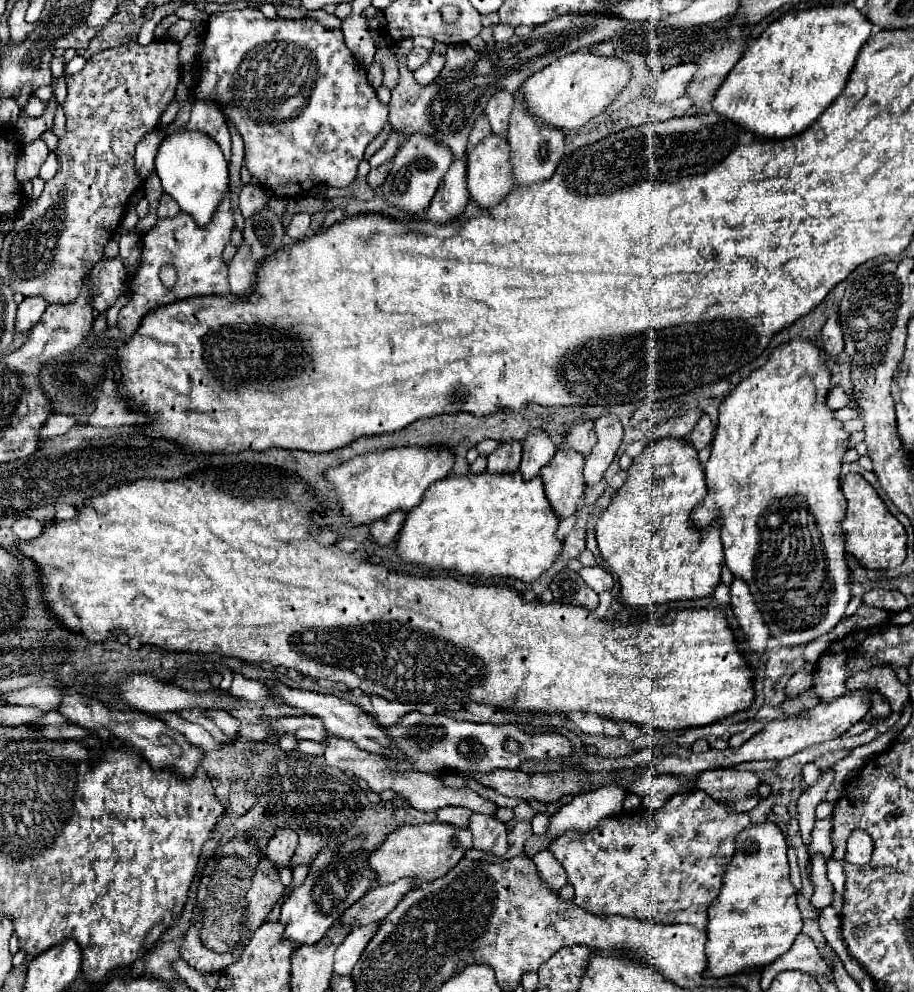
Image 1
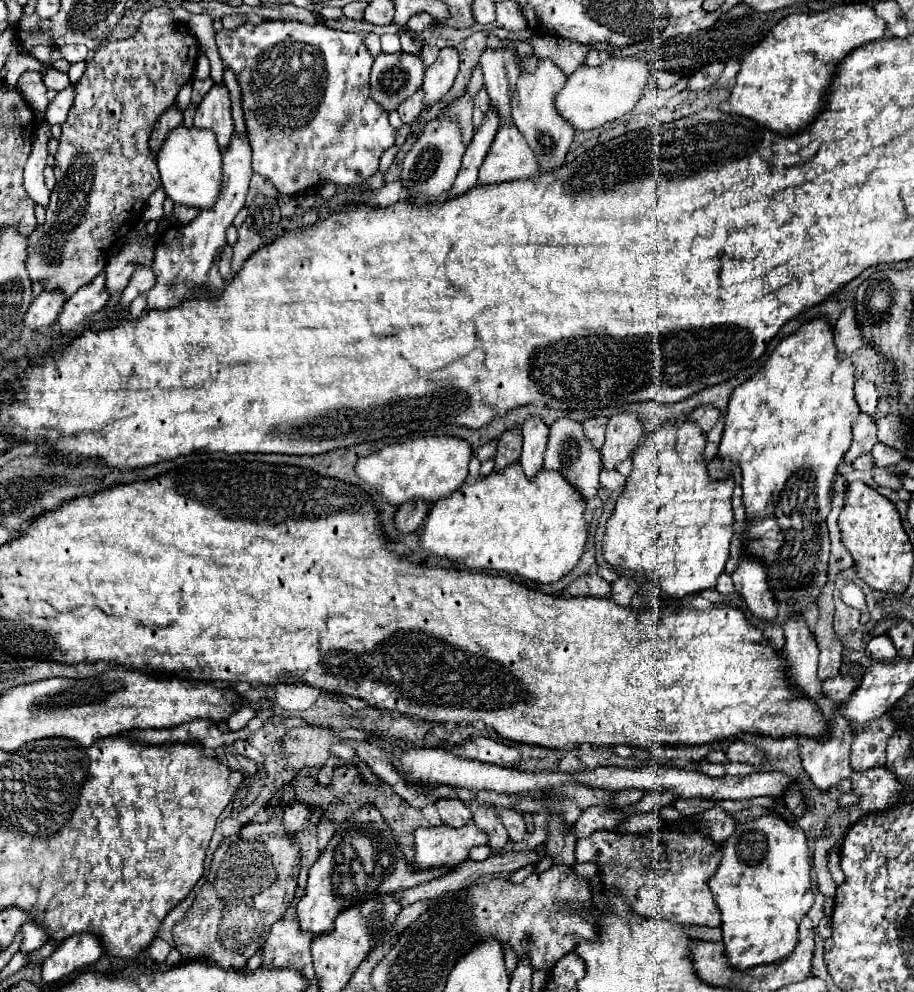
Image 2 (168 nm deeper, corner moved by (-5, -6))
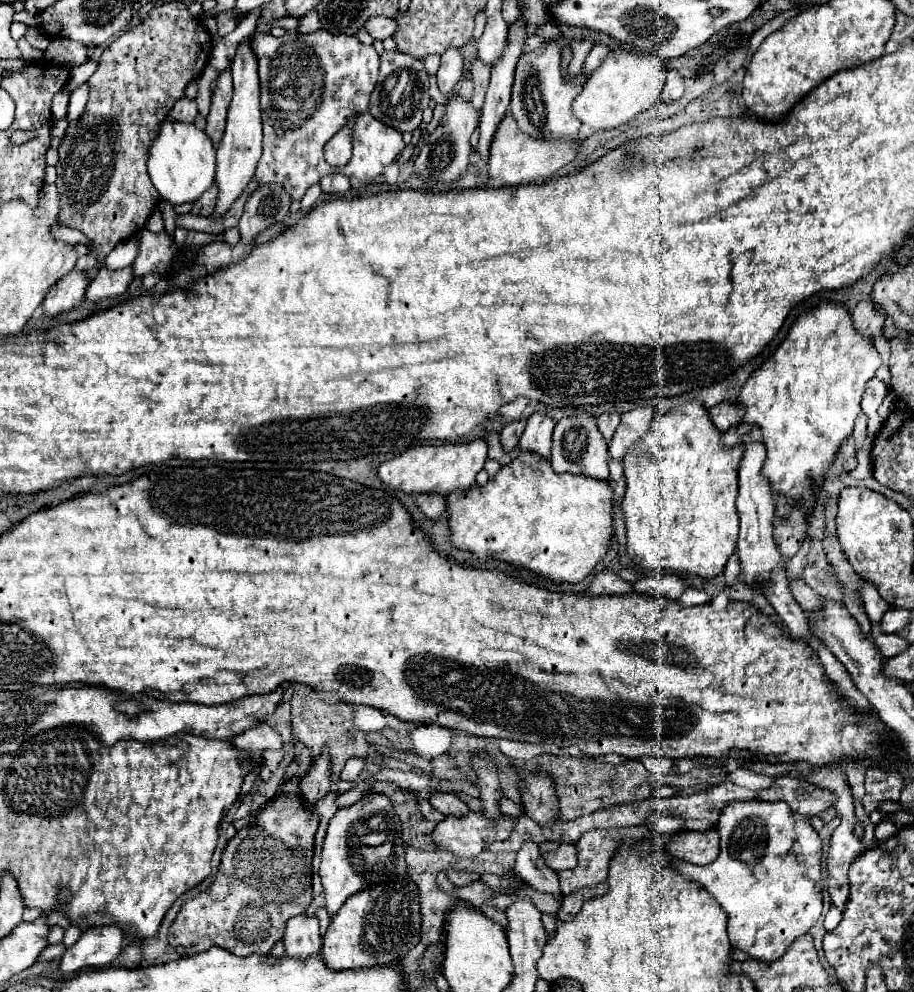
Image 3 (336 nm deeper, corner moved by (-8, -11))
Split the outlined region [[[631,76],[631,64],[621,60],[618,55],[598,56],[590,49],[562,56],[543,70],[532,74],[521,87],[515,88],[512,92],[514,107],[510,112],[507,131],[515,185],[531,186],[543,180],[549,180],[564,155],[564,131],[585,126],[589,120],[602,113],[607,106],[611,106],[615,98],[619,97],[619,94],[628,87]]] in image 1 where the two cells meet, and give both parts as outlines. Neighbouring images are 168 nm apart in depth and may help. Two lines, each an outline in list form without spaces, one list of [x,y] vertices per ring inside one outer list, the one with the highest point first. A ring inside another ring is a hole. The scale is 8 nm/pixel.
[[[592,49],[578,51],[535,72],[521,86],[523,101],[530,114],[546,126],[563,131],[579,129],[602,113],[626,89],[632,76],[631,64],[618,55],[598,56]]]
[[[521,87],[515,88],[512,96],[514,107],[509,116],[507,139],[511,148],[514,181],[518,186],[531,186],[552,177],[564,155],[565,135],[563,130],[546,126],[534,118],[533,114],[530,114],[523,101]]]

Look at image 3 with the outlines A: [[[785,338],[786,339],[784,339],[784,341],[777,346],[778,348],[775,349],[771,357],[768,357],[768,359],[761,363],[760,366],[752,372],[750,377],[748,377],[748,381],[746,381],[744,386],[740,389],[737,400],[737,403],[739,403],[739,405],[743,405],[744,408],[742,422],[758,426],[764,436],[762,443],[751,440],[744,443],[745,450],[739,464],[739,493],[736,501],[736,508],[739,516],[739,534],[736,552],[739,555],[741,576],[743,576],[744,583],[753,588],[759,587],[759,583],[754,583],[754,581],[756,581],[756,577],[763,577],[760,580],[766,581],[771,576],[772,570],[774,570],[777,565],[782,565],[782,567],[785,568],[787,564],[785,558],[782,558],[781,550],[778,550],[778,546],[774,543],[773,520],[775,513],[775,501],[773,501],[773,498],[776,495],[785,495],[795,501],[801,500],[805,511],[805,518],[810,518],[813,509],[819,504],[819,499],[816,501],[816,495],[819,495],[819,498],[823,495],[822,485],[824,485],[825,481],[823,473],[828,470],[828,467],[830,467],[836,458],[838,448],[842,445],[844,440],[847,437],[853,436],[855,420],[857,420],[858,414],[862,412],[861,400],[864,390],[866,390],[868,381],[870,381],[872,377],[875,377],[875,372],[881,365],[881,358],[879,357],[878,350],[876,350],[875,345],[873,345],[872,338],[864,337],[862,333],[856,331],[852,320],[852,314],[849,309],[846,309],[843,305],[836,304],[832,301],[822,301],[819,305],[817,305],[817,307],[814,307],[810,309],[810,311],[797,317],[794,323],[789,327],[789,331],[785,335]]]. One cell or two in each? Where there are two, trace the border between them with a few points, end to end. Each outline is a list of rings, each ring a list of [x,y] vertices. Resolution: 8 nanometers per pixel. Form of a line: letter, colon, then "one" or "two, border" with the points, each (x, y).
A: two, border (763, 442), (766, 456), (761, 472), (766, 477), (770, 485), (770, 491), (774, 496)

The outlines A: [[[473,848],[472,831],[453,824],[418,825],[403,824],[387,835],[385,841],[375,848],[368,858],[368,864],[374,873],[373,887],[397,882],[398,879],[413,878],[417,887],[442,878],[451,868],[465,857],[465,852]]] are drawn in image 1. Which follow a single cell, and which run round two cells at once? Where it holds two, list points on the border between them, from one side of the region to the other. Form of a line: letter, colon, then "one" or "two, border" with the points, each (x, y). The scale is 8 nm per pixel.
A: one

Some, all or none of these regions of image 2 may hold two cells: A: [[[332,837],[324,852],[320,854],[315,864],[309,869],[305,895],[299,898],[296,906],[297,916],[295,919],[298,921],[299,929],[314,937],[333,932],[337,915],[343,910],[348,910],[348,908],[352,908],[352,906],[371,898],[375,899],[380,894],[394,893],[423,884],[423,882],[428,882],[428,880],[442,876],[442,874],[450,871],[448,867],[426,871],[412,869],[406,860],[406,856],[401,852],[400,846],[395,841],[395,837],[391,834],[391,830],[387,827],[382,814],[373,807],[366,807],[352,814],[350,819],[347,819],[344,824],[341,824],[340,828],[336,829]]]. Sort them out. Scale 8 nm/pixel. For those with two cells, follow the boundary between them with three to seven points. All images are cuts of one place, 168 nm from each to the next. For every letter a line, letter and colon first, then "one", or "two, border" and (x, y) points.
A: one

